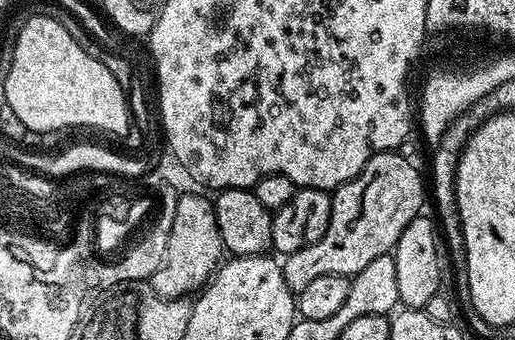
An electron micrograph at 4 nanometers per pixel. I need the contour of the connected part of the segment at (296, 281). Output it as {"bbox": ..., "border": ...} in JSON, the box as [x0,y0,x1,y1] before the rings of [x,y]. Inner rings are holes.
{"bbox":[281,151,423,294],"border":[[[387,151],[385,153],[376,153],[370,161],[348,183],[338,186],[333,190],[330,198],[330,218],[328,219],[328,231],[316,243],[306,245],[300,251],[285,254],[281,262],[284,283],[293,293],[297,294],[312,283],[312,279],[320,279],[320,275],[332,275],[333,273],[342,273],[342,256],[346,249],[358,249],[358,269],[368,267],[372,259],[380,259],[380,255],[390,253],[397,245],[404,227],[412,223],[412,219],[423,212],[422,209],[422,177],[418,174],[418,169],[406,157],[401,157],[401,152]]]}

